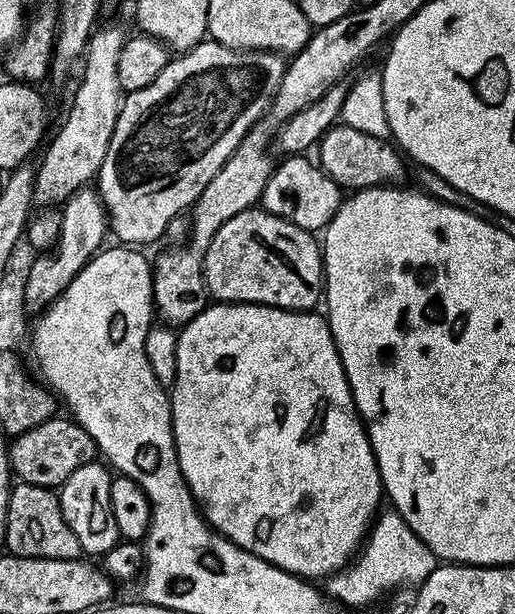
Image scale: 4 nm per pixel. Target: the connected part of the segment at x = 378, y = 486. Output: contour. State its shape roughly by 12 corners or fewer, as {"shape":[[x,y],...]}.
{"shape":[[214,301],[169,392],[202,518],[307,581],[378,462],[329,322]]}

